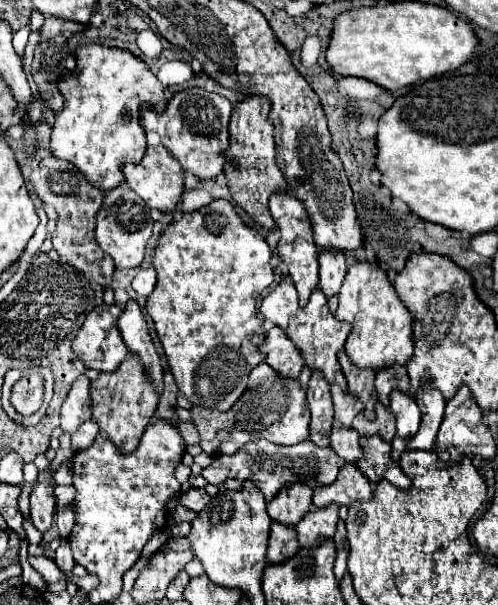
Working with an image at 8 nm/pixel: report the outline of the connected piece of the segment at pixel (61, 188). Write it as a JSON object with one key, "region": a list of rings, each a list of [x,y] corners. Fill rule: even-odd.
{"region":[[[53,155],[45,157],[39,163],[39,167],[31,173],[31,183],[33,183],[33,191],[39,195],[39,199],[47,205],[53,205],[59,215],[57,229],[51,237],[53,249],[61,255],[61,259],[65,259],[77,271],[89,273],[93,283],[107,287],[113,281],[115,265],[113,265],[113,259],[105,251],[101,251],[101,247],[95,241],[95,215],[103,205],[105,191],[97,189],[95,185],[89,185],[89,181],[85,181],[83,173],[77,167],[69,165],[69,161],[61,161]]]}

